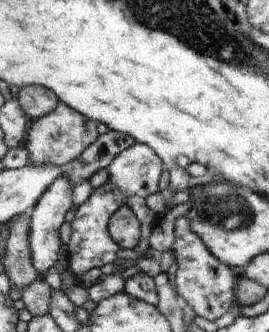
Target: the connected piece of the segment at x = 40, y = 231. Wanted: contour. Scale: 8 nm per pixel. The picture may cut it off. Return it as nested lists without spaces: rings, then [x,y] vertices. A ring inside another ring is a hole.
[[[62,175],[47,193],[38,201],[38,204],[32,209],[30,221],[29,245],[31,250],[31,259],[40,277],[40,281],[44,281],[44,275],[54,268],[58,261],[58,253],[60,246],[63,244],[61,240],[61,228],[66,220],[66,213],[74,207],[72,203],[73,187],[68,179]]]

